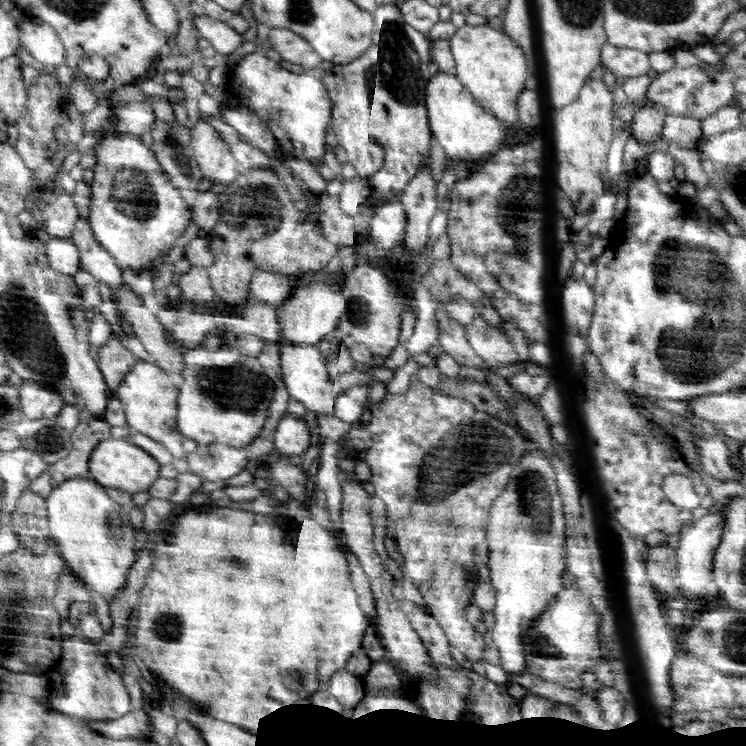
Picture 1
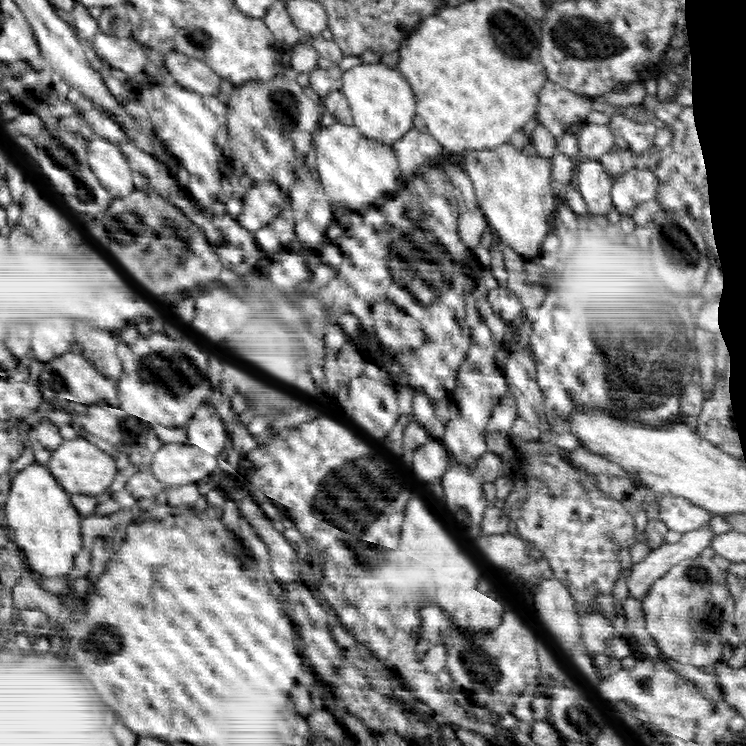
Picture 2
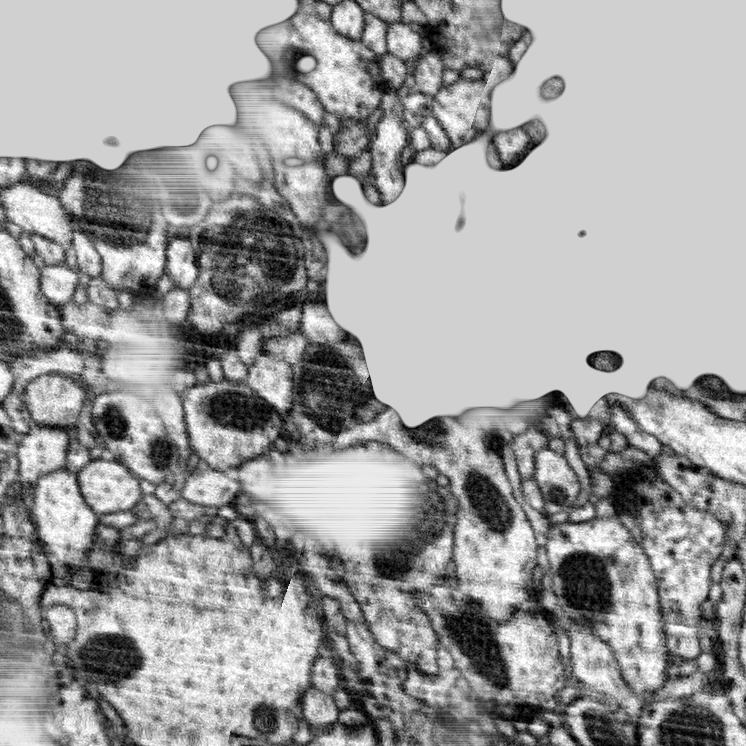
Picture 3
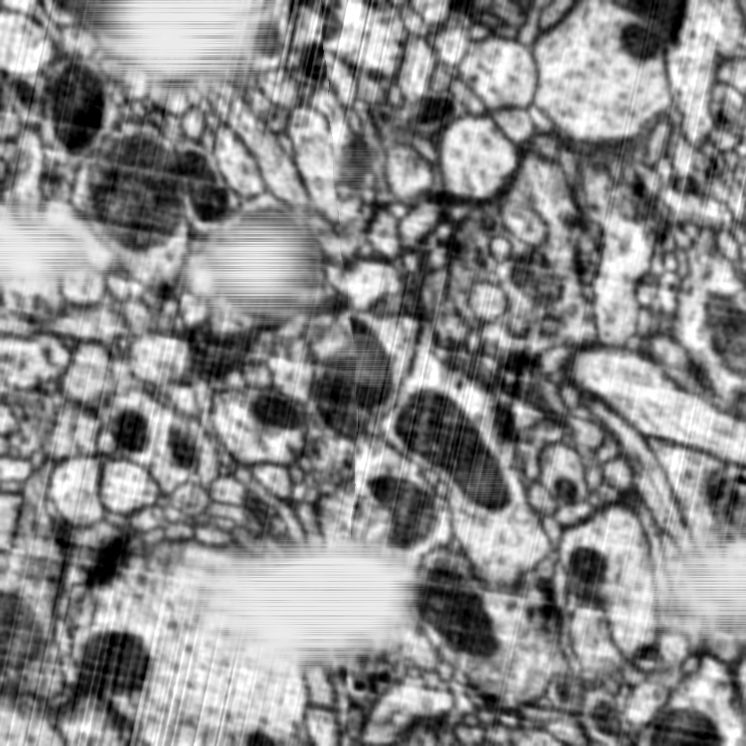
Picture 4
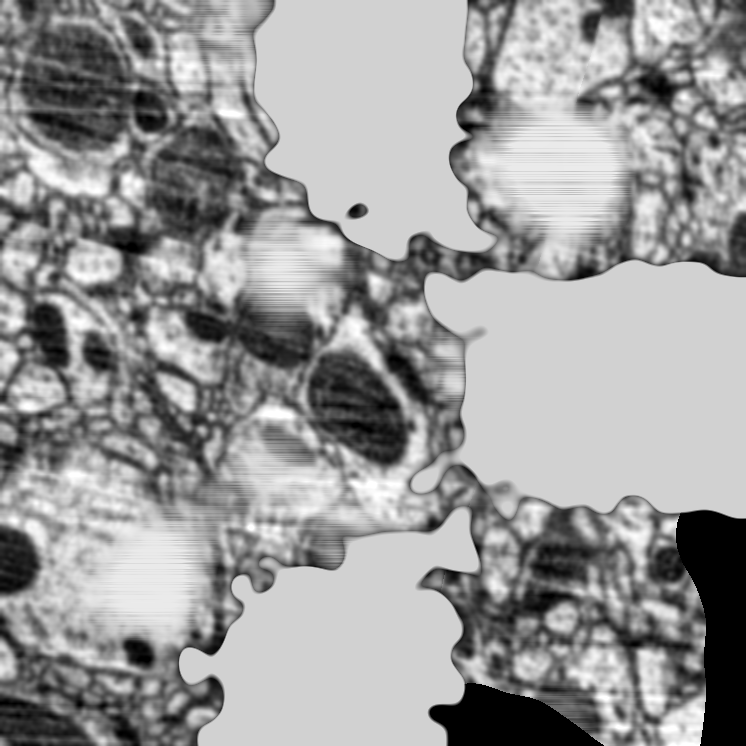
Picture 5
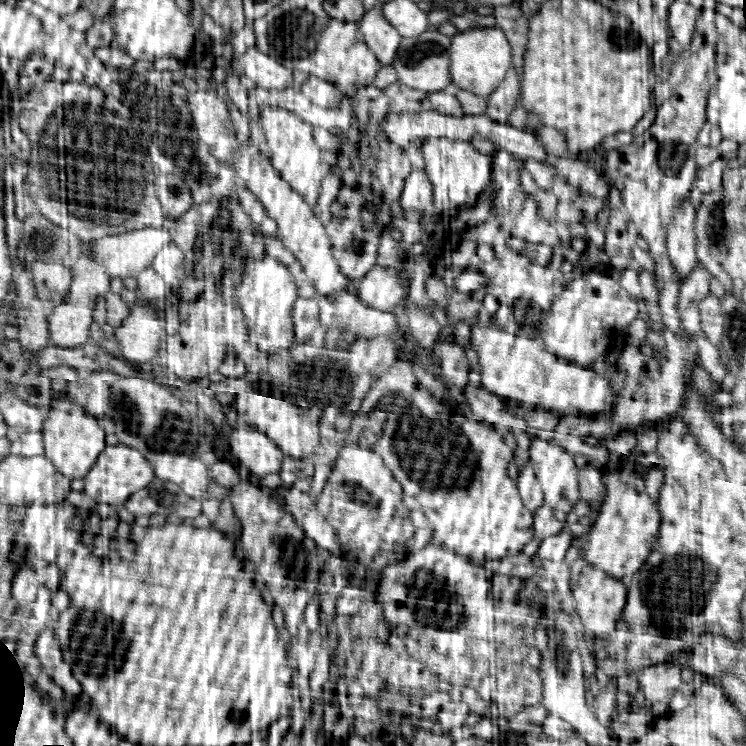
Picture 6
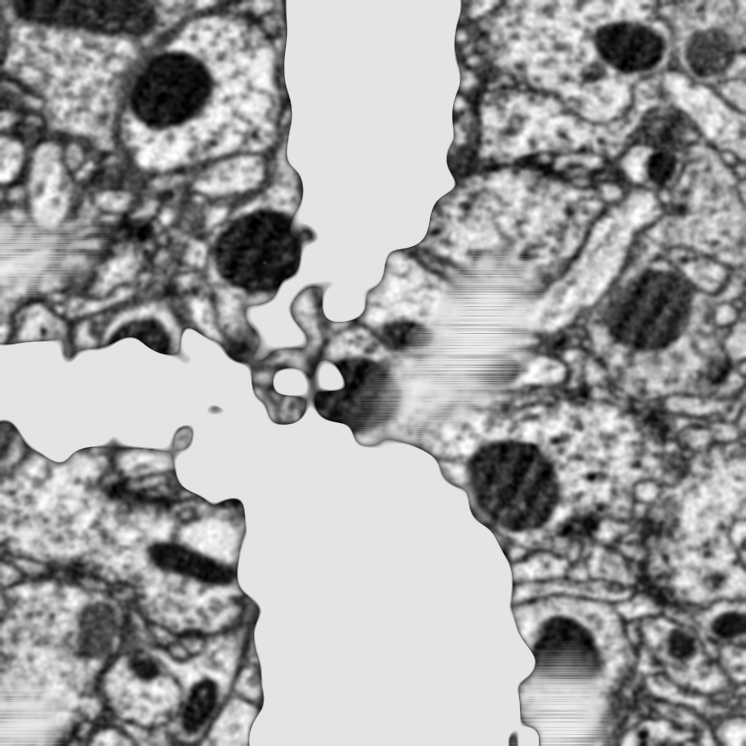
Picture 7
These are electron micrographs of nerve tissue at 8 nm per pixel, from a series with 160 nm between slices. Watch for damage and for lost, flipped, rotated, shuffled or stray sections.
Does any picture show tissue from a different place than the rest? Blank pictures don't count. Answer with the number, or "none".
7

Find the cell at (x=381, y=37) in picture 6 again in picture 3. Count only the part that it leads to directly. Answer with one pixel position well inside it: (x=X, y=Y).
(x=392, y=138)

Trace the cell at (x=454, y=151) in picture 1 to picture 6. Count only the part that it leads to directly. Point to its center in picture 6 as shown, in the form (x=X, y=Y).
(x=458, y=170)

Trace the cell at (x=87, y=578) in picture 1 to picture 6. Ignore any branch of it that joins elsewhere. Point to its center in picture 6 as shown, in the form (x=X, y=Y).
(x=73, y=441)

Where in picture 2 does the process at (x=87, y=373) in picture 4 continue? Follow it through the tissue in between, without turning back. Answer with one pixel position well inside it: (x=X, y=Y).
(x=12, y=398)

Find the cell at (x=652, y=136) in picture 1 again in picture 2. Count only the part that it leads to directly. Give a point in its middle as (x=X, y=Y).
(x=594, y=141)

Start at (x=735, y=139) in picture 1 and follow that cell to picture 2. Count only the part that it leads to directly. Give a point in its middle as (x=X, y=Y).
(x=639, y=186)

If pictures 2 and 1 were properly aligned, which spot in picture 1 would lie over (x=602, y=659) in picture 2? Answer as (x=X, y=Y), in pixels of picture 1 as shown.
(x=667, y=609)

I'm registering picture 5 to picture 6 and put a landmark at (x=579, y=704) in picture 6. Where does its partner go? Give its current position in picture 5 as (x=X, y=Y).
(x=470, y=641)

